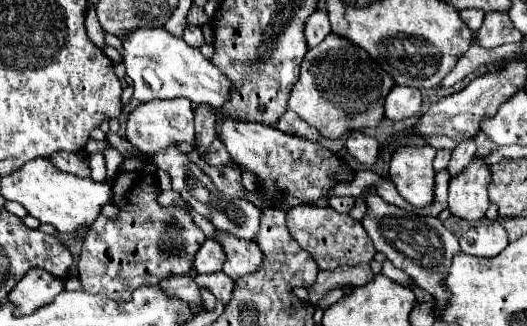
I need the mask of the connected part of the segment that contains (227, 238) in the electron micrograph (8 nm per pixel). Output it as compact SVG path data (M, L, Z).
M219 233L219 243L225 247L225 253L227 253L223 271L231 279L255 273L261 267L261 261L265 259L261 257L261 249L257 249L257 245L251 241L237 239L227 233Z

